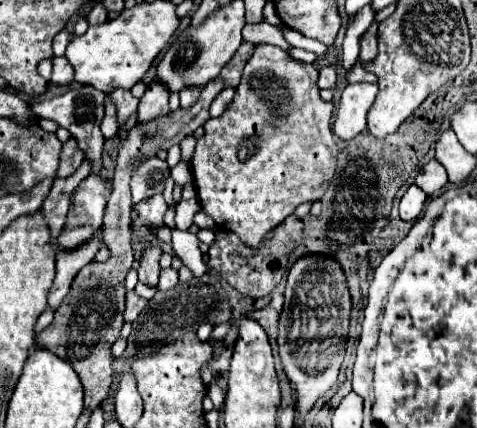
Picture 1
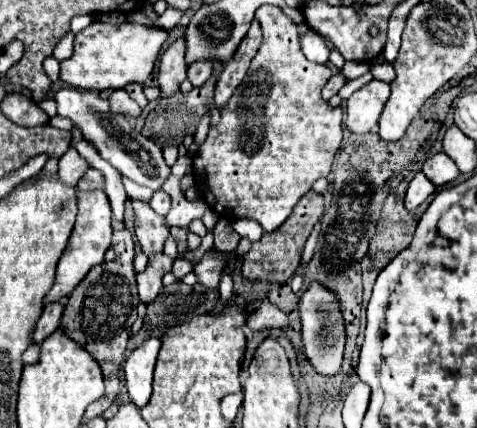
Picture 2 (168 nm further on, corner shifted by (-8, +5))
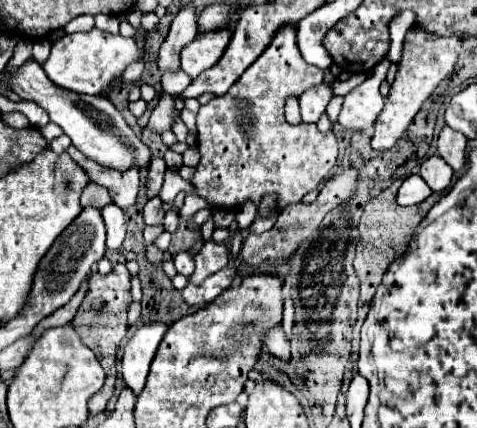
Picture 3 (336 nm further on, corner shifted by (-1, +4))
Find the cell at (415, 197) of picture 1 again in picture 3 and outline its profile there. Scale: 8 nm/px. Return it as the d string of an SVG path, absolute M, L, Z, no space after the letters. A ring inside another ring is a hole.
M411 175L403 181L399 193L397 193L397 203L403 207L409 205L419 205L423 203L433 191L427 187L427 183L419 175Z

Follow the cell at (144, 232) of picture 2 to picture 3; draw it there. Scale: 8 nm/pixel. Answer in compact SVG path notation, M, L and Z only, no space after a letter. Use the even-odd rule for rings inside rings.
M69 147L67 153L85 169L85 173L91 177L93 183L103 185L109 195L113 197L113 203L117 207L131 207L135 205L137 193L139 193L139 171L137 167L131 167L129 171L117 171L111 167L105 167L89 157L85 157L77 147Z

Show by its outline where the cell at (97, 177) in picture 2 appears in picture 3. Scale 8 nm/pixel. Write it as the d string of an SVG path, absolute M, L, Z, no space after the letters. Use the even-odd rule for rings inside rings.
M89 183L81 195L81 205L83 207L95 207L95 209L101 209L101 207L107 207L111 203L109 199L109 191L105 191L105 187L97 185L97 183Z

